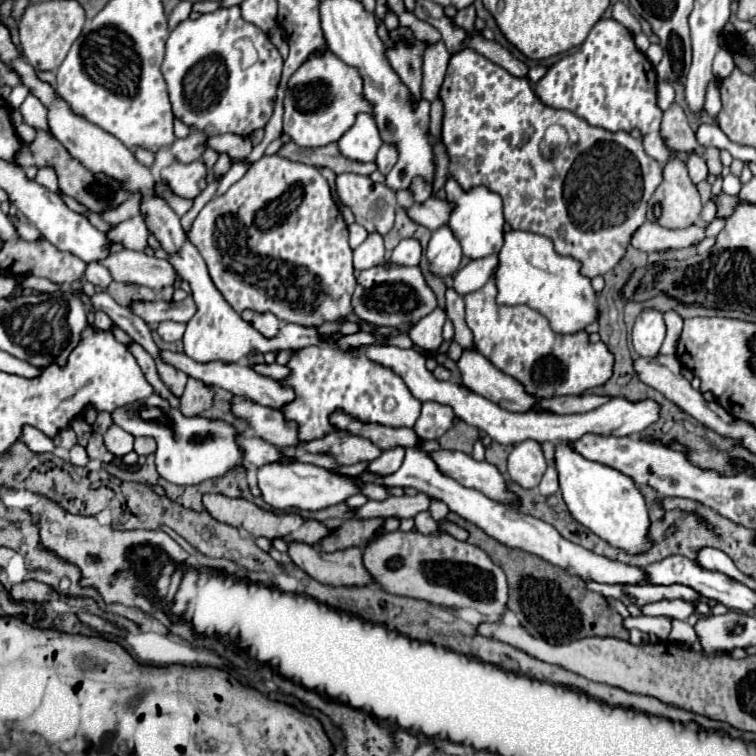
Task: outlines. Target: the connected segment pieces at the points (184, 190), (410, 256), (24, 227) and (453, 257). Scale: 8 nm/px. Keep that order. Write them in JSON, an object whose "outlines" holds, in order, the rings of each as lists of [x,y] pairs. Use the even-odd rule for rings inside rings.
{"outlines":[[[[175,161],[173,165],[161,171],[161,177],[169,183],[173,193],[187,199],[195,199],[207,185],[207,167],[203,161],[193,163]]],[[[403,239],[387,259],[387,263],[395,265],[419,265],[419,261],[421,261],[421,243],[417,239]]],[[[9,217],[11,219],[11,223],[15,225],[15,229],[17,229],[17,233],[25,239],[25,241],[35,241],[35,239],[41,239],[41,233],[31,225],[31,223],[23,223],[23,221],[19,221],[17,217]]],[[[447,225],[437,229],[427,247],[427,259],[429,259],[431,271],[439,277],[447,277],[459,269],[461,257],[463,257],[461,243],[453,235],[453,231]]]]}

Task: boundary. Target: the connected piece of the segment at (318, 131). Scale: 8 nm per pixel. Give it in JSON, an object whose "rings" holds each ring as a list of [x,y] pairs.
{"rings":[[[329,49],[311,53],[291,75],[283,107],[283,133],[287,133],[299,147],[323,147],[335,143],[355,123],[359,113],[373,115],[373,105],[363,95],[363,79],[359,71],[343,63]]]}

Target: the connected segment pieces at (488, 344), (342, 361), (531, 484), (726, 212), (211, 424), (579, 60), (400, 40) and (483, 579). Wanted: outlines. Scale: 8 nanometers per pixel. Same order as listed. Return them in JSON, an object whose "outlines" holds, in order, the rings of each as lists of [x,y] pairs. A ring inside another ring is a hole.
{"outlines":[[[[495,271],[479,291],[465,295],[465,323],[473,333],[475,347],[499,371],[517,379],[525,391],[539,399],[581,395],[587,389],[605,385],[613,375],[615,357],[603,341],[591,343],[587,331],[571,335],[555,333],[549,321],[533,309],[497,305]]],[[[357,331],[353,335],[339,335],[333,339],[333,335],[321,335],[319,343],[313,343],[303,349],[295,349],[291,359],[287,361],[289,375],[281,379],[279,383],[283,387],[291,387],[295,391],[295,399],[281,407],[281,413],[287,421],[297,423],[297,433],[301,443],[309,443],[313,439],[323,439],[325,435],[337,431],[337,427],[329,421],[329,417],[335,411],[343,411],[353,419],[359,419],[361,423],[377,423],[385,427],[413,427],[419,411],[421,401],[407,391],[405,381],[389,367],[383,367],[365,355],[357,355],[357,351],[363,345],[389,345],[385,339],[377,339],[371,333]],[[321,343],[327,343],[327,347],[321,347]],[[395,397],[397,407],[395,411],[387,413],[383,411],[383,399]]],[[[523,441],[517,443],[515,449],[509,455],[509,477],[525,487],[525,489],[535,489],[547,469],[547,461],[543,457],[541,445],[535,441]]],[[[721,193],[719,197],[715,197],[715,203],[717,203],[717,207],[719,207],[719,211],[717,211],[717,217],[719,217],[719,215],[723,215],[723,217],[729,217],[729,215],[733,213],[735,205],[739,205],[739,199],[737,199],[737,197],[731,197],[731,195],[725,195],[725,193]]],[[[151,395],[151,397],[147,397],[143,403],[135,403],[135,405],[131,405],[131,407],[121,407],[119,411],[113,411],[113,421],[115,421],[115,425],[123,427],[125,431],[129,431],[129,433],[131,433],[131,435],[135,435],[135,437],[139,437],[139,435],[149,435],[149,437],[153,437],[153,439],[157,441],[155,463],[157,463],[157,471],[159,471],[159,475],[161,475],[161,477],[165,477],[167,481],[171,481],[171,483],[175,483],[175,485],[199,485],[199,483],[201,483],[201,481],[205,481],[205,479],[215,479],[215,477],[221,477],[221,475],[225,475],[229,469],[233,469],[233,467],[237,467],[237,465],[241,465],[239,447],[237,447],[237,443],[235,443],[235,435],[237,435],[237,431],[235,431],[233,427],[229,427],[229,425],[225,425],[225,423],[221,423],[221,421],[209,421],[209,419],[203,419],[203,417],[185,417],[179,409],[169,407],[169,403],[167,403],[165,399],[161,399],[159,395]],[[143,403],[145,403],[145,407],[159,407],[159,409],[163,409],[163,411],[165,411],[165,415],[171,419],[171,425],[163,425],[163,423],[159,423],[159,421],[145,421],[145,419],[141,419],[141,417],[139,417],[139,409],[141,409],[141,405],[143,405]]],[[[601,19],[589,33],[589,37],[585,39],[585,43],[575,51],[565,55],[563,59],[559,59],[557,63],[553,63],[549,67],[549,71],[545,73],[545,77],[541,77],[535,87],[533,87],[535,95],[549,107],[555,109],[567,109],[573,111],[575,115],[583,117],[589,125],[595,127],[603,127],[607,131],[633,131],[639,129],[643,135],[643,147],[645,153],[653,159],[657,159],[659,163],[665,163],[669,159],[671,153],[675,153],[667,141],[661,135],[661,119],[663,119],[663,111],[657,105],[657,79],[655,79],[655,67],[651,65],[651,61],[635,47],[633,43],[633,35],[617,21],[613,19]]],[[[397,27],[389,31],[389,39],[393,47],[385,49],[385,57],[399,79],[407,85],[413,97],[413,107],[423,99],[421,97],[421,83],[423,83],[423,53],[429,43],[415,39],[409,27]]],[[[383,533],[365,549],[363,567],[391,595],[405,595],[449,609],[471,607],[493,619],[505,613],[507,579],[503,569],[497,567],[483,549],[467,541],[457,541],[447,533]]]]}

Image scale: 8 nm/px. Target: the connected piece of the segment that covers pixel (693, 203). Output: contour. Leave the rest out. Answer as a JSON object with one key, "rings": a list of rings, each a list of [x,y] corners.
{"rings":[[[681,159],[663,165],[663,181],[649,199],[647,219],[667,229],[683,229],[699,221],[701,201],[697,187],[687,175]]]}

